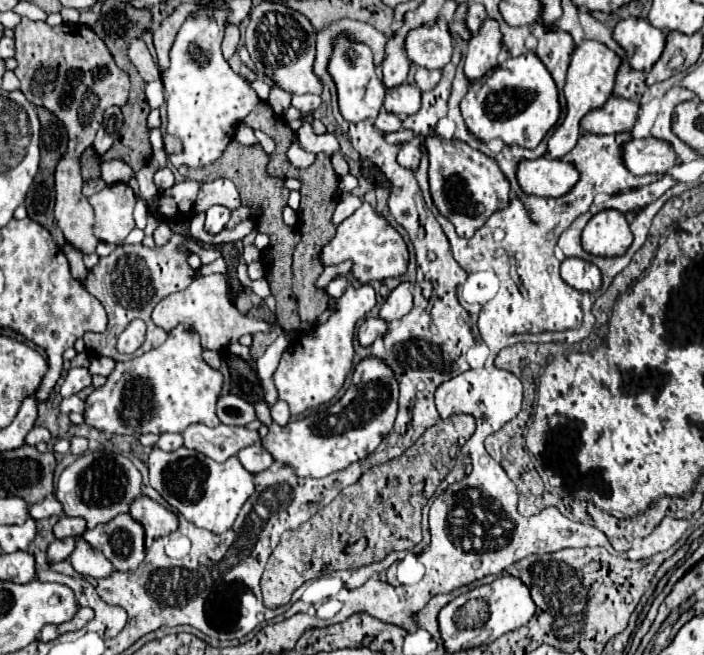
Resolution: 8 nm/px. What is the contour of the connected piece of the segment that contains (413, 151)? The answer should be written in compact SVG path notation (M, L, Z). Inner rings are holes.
M404 143L400 147L400 153L398 153L398 163L406 169L416 169L420 163L420 157L422 157L422 149L418 145Z

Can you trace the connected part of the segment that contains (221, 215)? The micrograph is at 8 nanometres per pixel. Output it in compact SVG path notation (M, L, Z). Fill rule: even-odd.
M214 205L214 207L210 207L210 209L206 211L206 227L204 227L204 229L206 229L210 235L218 235L218 233L226 227L228 219L230 219L230 211L228 211L226 207Z

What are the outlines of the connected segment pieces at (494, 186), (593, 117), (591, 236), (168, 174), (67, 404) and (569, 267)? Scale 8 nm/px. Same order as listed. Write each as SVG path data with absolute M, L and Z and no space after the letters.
M426 137L424 147L428 151L430 159L430 193L436 209L450 219L450 223L456 227L456 233L460 237L472 237L486 219L498 211L504 209L510 203L510 185L504 173L500 171L498 163L484 153L472 149L470 145L458 141L458 139L442 139L442 137Z
M610 97L600 109L590 111L582 119L580 127L584 133L610 135L632 131L636 121L638 121L638 103L622 97Z
M604 209L596 213L582 231L584 251L600 257L624 255L632 243L630 225L624 219L624 213L616 209Z
M166 167L166 169L160 169L156 175L154 175L154 183L158 187L158 191L166 191L174 185L174 175L172 171Z
M72 395L72 397L66 397L66 399L62 399L62 403L60 403L60 411L62 413L72 413L72 411L78 411L78 413L84 413L84 401L78 397L78 395Z
M566 257L560 265L560 275L562 279L578 289L578 291L590 291L596 293L602 285L602 275L598 271L598 267L594 267L594 263L578 259L578 257Z

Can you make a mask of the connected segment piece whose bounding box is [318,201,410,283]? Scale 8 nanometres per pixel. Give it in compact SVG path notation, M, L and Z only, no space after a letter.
M362 201L362 207L338 225L336 237L322 247L318 253L318 263L322 263L322 267L328 267L342 261L352 261L350 273L354 279L360 283L372 283L384 281L386 277L402 277L408 269L408 257L408 247L402 235L382 215L378 215L370 203Z

